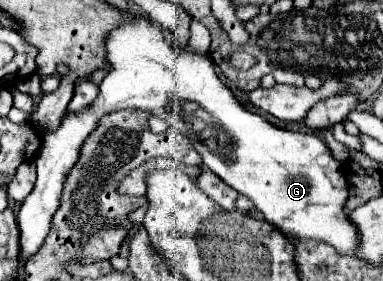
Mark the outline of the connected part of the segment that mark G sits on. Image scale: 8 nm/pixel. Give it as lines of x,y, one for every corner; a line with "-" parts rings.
141,16
135,24
123,24
117,30
109,34
107,40
107,60
113,70
103,78
99,86
99,96
89,104
87,108
79,112
71,112
53,134
45,134
43,146
37,154
37,184
33,192
23,200
23,206
19,210
17,222
21,228
21,260
27,262
37,250
41,248
45,236
51,228
51,218
55,210
59,208
61,200
61,188
65,182
65,176
69,174
69,168
77,162
79,150
85,142
85,138
93,132
99,118
107,112
115,112
119,108
137,108
145,110
149,114
155,114
159,118
165,118
173,130
185,132
199,156
203,158
203,164
215,172
225,184
235,188
239,194
253,200
253,204
263,212
265,220
277,226
281,232
297,236
297,238
315,238
325,244
331,244
341,254
355,254
357,250
357,228
349,222
345,214
345,200
347,200
347,182
341,172
341,164
333,158
331,150
325,146
325,142
313,134
307,132
293,132
293,130
281,130
273,124
269,124
259,114
247,112
233,92
217,78
215,66
209,58
199,56
195,52
179,52
173,42
167,42
167,36
163,30
157,28
157,24
149,22

